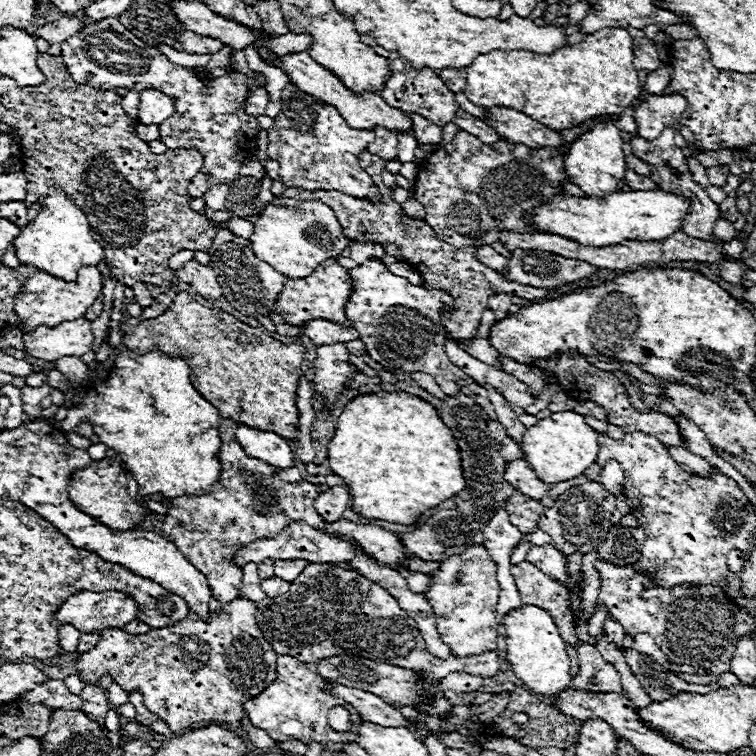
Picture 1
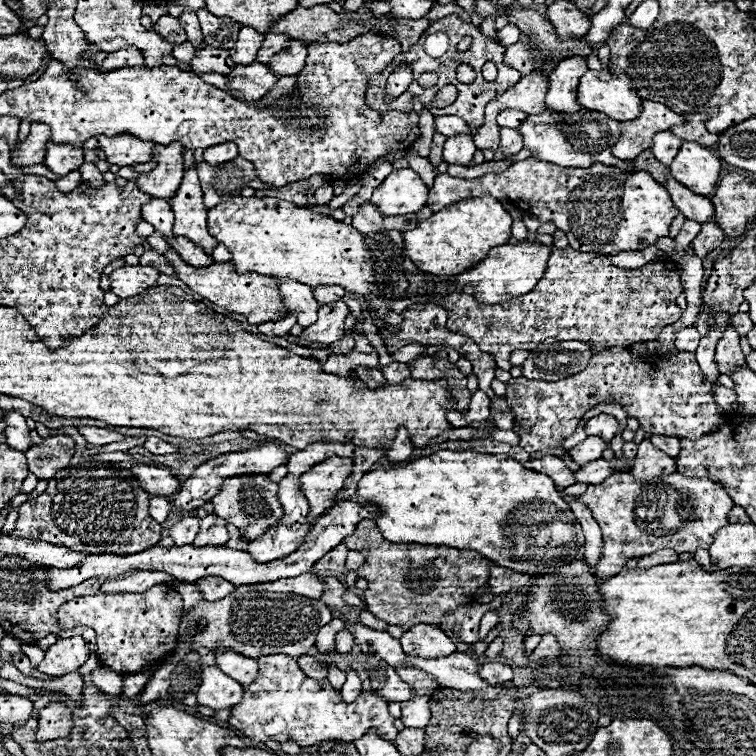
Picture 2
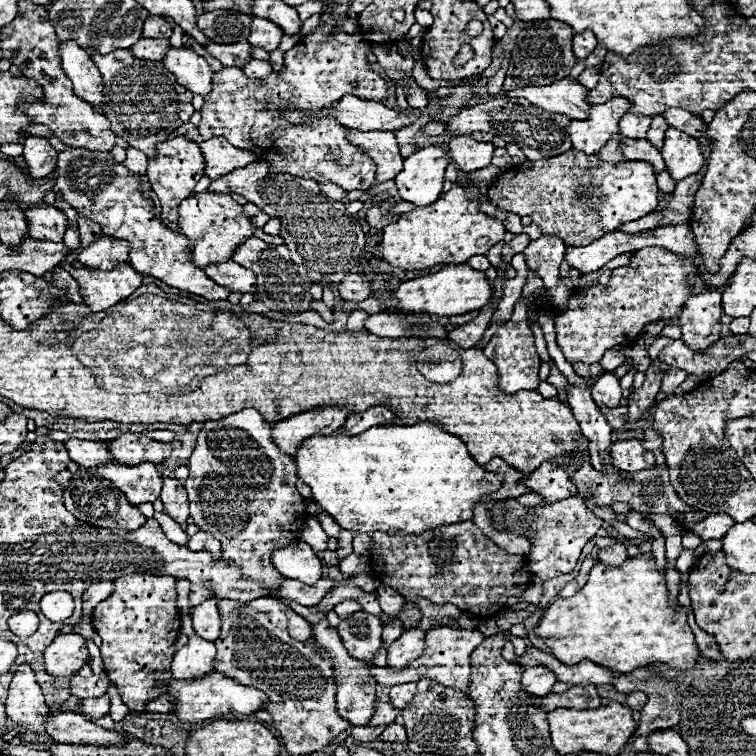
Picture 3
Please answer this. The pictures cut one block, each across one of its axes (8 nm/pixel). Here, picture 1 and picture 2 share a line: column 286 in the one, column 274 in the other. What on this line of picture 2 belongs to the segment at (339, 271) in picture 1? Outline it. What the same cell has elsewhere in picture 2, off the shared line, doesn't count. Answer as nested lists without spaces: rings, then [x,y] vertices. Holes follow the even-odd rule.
[[[168,250],[166,260],[172,264],[172,268],[176,270],[176,276],[188,284],[194,292],[202,294],[206,300],[230,310],[230,312],[238,312],[244,314],[246,320],[250,324],[264,324],[264,322],[278,322],[282,318],[288,316],[288,308],[280,302],[280,290],[276,290],[276,278],[270,276],[260,276],[256,272],[248,272],[248,274],[240,274],[236,272],[236,268],[232,268],[230,262],[214,262],[212,266],[204,266],[204,268],[196,268],[186,264],[176,250]]]

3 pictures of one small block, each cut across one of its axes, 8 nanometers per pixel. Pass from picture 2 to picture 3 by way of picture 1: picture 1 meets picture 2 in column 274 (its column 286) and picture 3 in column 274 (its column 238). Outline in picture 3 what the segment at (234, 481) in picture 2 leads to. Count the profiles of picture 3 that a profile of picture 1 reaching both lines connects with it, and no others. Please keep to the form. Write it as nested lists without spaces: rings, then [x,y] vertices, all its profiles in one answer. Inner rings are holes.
[[[242,410],[224,420],[204,422],[204,430],[198,434],[196,448],[188,462],[190,476],[186,478],[190,516],[194,518],[194,524],[222,542],[222,558],[238,564],[246,580],[264,582],[268,586],[284,580],[270,562],[272,552],[294,542],[300,534],[302,520],[306,520],[302,518],[306,512],[304,498],[296,490],[296,464],[290,456],[284,456],[282,460],[280,450],[270,440],[270,430],[272,424],[266,422],[258,410]]]

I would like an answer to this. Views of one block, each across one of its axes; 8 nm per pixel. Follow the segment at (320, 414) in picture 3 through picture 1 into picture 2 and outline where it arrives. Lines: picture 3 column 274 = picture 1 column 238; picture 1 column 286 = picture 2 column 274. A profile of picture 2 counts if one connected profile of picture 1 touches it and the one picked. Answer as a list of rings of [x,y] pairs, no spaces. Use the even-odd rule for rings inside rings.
[[[268,442],[268,444],[262,444],[260,448],[246,450],[246,452],[230,452],[230,454],[218,456],[210,462],[204,462],[202,466],[198,466],[194,470],[194,474],[184,482],[182,490],[178,492],[174,516],[182,516],[186,512],[200,508],[206,502],[212,502],[210,498],[214,498],[218,494],[220,486],[224,484],[224,478],[234,478],[236,474],[268,474],[270,470],[274,470],[276,466],[282,466],[284,462],[288,462],[288,448],[278,442]],[[178,506],[182,506],[182,508],[178,508]]]

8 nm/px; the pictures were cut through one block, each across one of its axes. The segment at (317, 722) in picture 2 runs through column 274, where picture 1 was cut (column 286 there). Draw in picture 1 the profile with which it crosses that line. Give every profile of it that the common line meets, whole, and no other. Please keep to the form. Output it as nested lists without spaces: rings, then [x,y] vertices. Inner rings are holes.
[[[288,654],[278,655],[276,664],[276,680],[260,696],[244,704],[244,710],[252,726],[266,730],[274,740],[280,740],[280,742],[286,742],[286,740],[300,740],[304,744],[318,742],[324,750],[332,750],[332,752],[342,752],[346,742],[358,740],[356,726],[362,722],[362,718],[356,712],[352,714],[354,726],[350,732],[336,732],[334,728],[330,728],[328,710],[332,706],[342,706],[342,698],[336,698],[322,690],[322,686],[326,684],[326,678],[322,678],[316,672],[310,672],[304,662]]]

